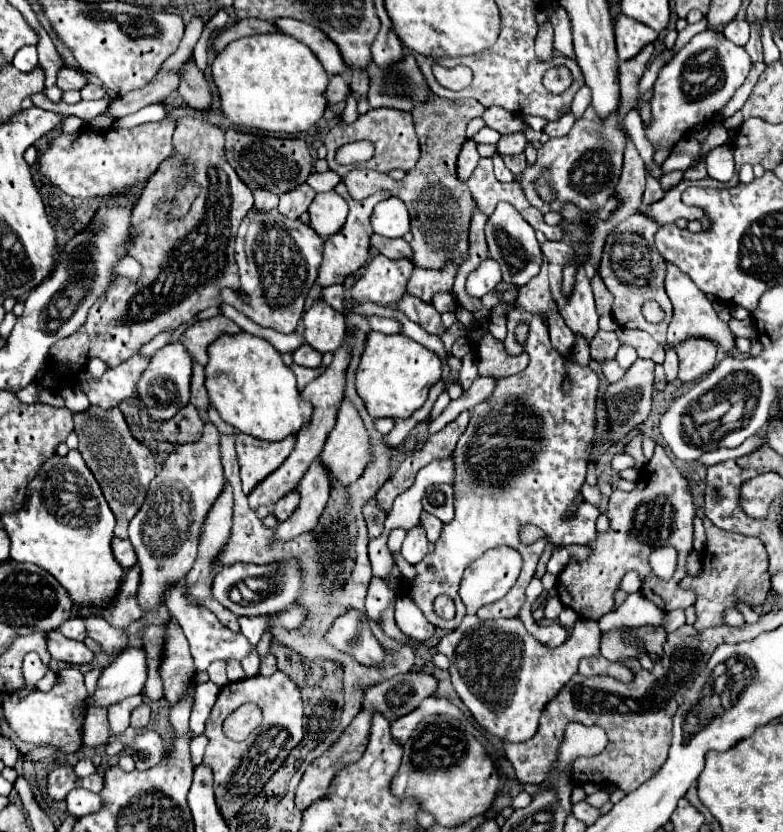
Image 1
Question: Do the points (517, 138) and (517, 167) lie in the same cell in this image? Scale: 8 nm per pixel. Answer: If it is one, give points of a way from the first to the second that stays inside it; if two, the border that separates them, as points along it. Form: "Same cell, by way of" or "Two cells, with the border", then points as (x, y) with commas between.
Two cells, with the border (501, 155), (513, 156), (519, 153), (524, 153)

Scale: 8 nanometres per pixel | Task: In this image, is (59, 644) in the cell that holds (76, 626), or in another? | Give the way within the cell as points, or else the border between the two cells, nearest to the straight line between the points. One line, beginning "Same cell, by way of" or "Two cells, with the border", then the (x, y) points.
Two cells, with the border (59, 629), (60, 632), (62, 632), (63, 635), (65, 635), (65, 637), (68, 637), (69, 639), (74, 639), (75, 641), (83, 642)

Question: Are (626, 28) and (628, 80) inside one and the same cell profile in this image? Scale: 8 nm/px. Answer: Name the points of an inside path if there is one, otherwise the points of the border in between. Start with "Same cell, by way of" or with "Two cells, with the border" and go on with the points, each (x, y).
Two cells, with the border (620, 60), (626, 61), (627, 59), (632, 59), (635, 55), (639, 54), (639, 51), (643, 50), (643, 47), (646, 47), (649, 43), (655, 42)

